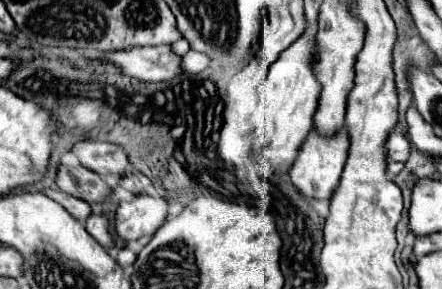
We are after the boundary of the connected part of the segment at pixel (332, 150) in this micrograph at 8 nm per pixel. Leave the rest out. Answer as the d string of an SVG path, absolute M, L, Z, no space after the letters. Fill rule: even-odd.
M339 131L339 135L333 135L333 137L319 137L311 133L301 145L301 151L293 167L289 169L289 179L293 187L307 199L331 199L331 195L339 185L343 163L347 161L347 149L349 149L349 139L345 131Z

